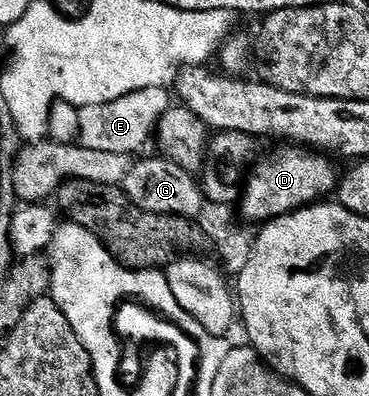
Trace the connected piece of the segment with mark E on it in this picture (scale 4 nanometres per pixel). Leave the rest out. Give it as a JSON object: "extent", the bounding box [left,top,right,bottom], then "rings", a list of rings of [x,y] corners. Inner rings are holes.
{"extent":[80,87,172,154],"rings":[[[165,87],[142,89],[106,105],[88,106],[80,112],[80,143],[98,152],[135,154],[147,140],[151,140],[155,127],[172,105],[171,92]]]}

